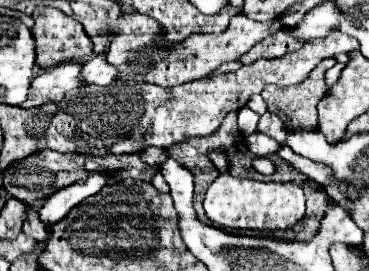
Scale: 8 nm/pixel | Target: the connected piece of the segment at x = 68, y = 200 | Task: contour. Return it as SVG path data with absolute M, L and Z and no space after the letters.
M91 174L85 180L79 180L67 188L61 188L59 192L55 192L53 196L49 196L43 204L43 208L39 210L41 222L51 226L57 224L59 220L63 220L67 216L67 212L81 204L85 198L95 196L103 186L111 184L115 178L111 174Z

